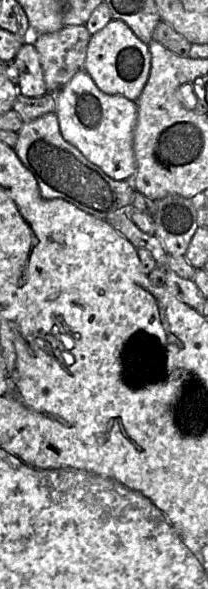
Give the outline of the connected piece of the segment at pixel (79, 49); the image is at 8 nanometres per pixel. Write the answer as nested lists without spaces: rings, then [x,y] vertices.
[[[85,25],[79,26],[64,26],[58,31],[44,34],[35,34],[33,38],[33,46],[36,49],[40,66],[43,72],[44,82],[48,93],[57,93],[72,79],[72,77],[84,71],[86,52],[91,34],[86,29]]]

